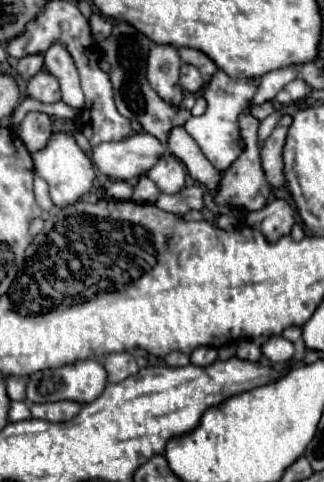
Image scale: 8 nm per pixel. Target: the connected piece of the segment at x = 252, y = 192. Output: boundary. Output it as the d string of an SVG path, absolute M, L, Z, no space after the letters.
M243 113L243 115L239 117L241 137L245 139L245 145L247 145L247 147L245 147L245 151L237 157L237 161L235 161L227 171L223 171L223 181L221 181L219 193L217 193L217 197L215 197L215 203L235 205L235 207L241 207L241 209L245 209L245 211L257 211L257 209L263 209L263 207L265 207L271 187L269 187L267 181L265 181L263 169L261 169L261 159L259 159L259 141L257 141L259 125L261 125L261 121L259 121L257 117L253 117L251 113Z

